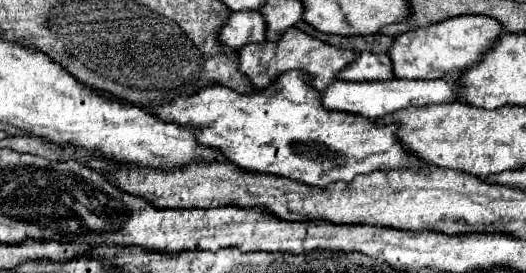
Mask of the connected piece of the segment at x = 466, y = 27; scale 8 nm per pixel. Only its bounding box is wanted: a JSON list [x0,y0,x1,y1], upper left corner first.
[389,16,503,80]

